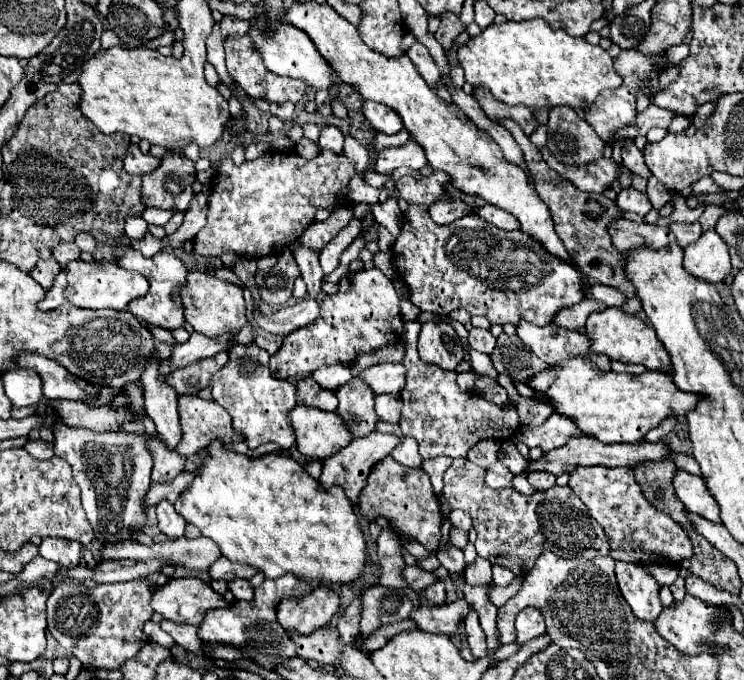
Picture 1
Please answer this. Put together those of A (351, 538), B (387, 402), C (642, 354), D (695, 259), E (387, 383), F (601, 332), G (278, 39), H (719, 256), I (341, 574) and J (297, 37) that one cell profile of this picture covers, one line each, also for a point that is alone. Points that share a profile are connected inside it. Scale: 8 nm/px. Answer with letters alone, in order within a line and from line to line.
A I
B
C F
D H
E
G J

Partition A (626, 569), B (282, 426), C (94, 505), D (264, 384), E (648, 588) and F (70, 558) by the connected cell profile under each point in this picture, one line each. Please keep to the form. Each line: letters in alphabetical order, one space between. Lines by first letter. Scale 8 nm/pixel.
A E
B D
C
F

